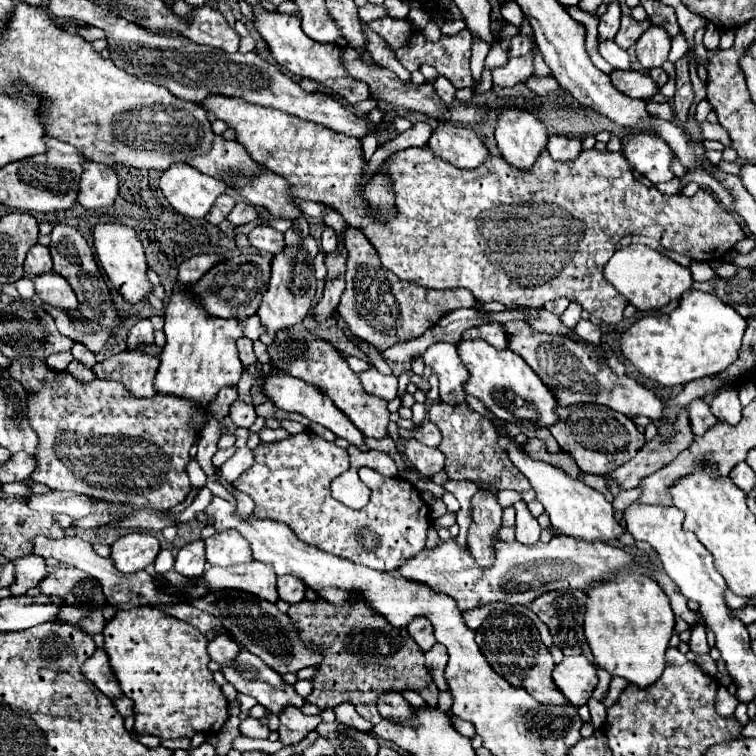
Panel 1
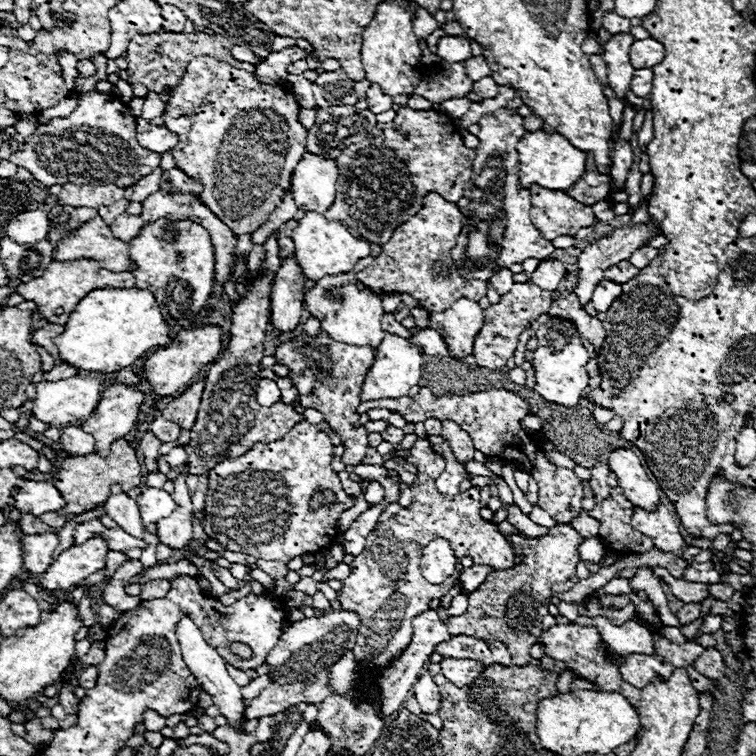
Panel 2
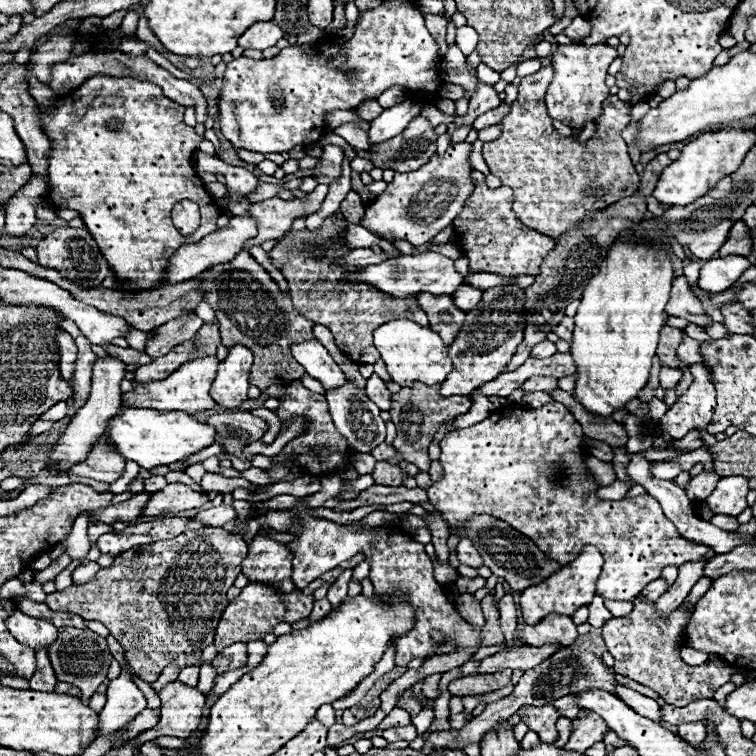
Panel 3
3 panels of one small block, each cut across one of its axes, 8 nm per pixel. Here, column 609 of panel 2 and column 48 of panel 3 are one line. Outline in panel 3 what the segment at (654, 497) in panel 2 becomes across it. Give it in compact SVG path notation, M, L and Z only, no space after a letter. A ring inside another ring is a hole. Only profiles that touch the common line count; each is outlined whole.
M106 356L106 358L98 358L94 362L94 372L92 372L92 390L90 390L90 396L88 396L88 402L84 404L84 408L80 408L76 412L76 416L72 418L72 422L68 424L64 436L58 440L58 444L54 446L50 458L48 458L48 464L56 464L60 468L68 468L76 462L82 462L86 460L92 444L104 434L104 428L106 428L106 422L116 414L116 410L120 408L122 400L122 392L120 392L120 382L124 380L124 362L114 358L114 356Z

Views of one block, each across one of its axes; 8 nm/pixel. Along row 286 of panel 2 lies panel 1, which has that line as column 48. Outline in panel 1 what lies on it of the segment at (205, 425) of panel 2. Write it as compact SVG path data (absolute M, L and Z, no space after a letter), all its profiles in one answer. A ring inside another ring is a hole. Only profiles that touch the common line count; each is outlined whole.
M36 244L32 250L28 250L26 254L26 262L24 262L24 272L28 278L34 278L38 274L46 274L52 270L52 258L46 246Z

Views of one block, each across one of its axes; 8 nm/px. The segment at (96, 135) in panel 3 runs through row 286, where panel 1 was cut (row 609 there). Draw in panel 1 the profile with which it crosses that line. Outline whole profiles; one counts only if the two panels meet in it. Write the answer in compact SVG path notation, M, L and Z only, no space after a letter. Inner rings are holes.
M140 606L132 610L118 610L116 616L106 624L102 634L104 650L110 658L112 672L120 684L120 690L130 700L134 700L136 734L154 734L162 740L168 740L192 738L198 732L220 732L220 728L228 720L228 700L224 698L220 686L212 680L212 672L208 670L210 656L206 652L208 640L198 628L190 626L188 622L180 622L172 616L166 616L154 606Z

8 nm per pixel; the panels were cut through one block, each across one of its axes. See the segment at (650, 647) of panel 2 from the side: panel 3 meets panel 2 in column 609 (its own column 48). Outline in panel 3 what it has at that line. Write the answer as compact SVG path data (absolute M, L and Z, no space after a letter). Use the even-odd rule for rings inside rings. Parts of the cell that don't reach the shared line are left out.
M14 610L12 616L8 616L4 622L12 636L20 640L20 644L28 644L30 648L46 648L58 636L58 628L50 620L32 618L22 614L20 610Z

